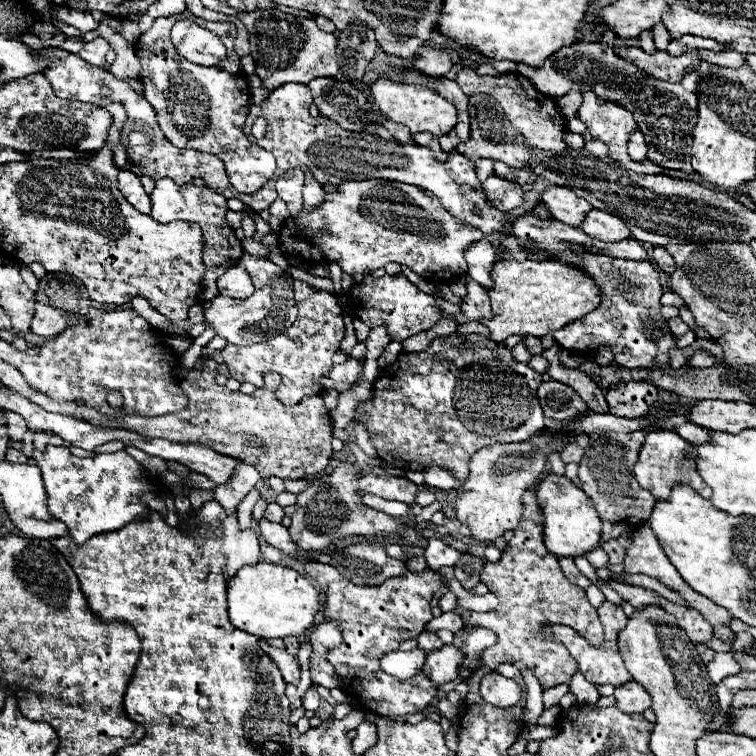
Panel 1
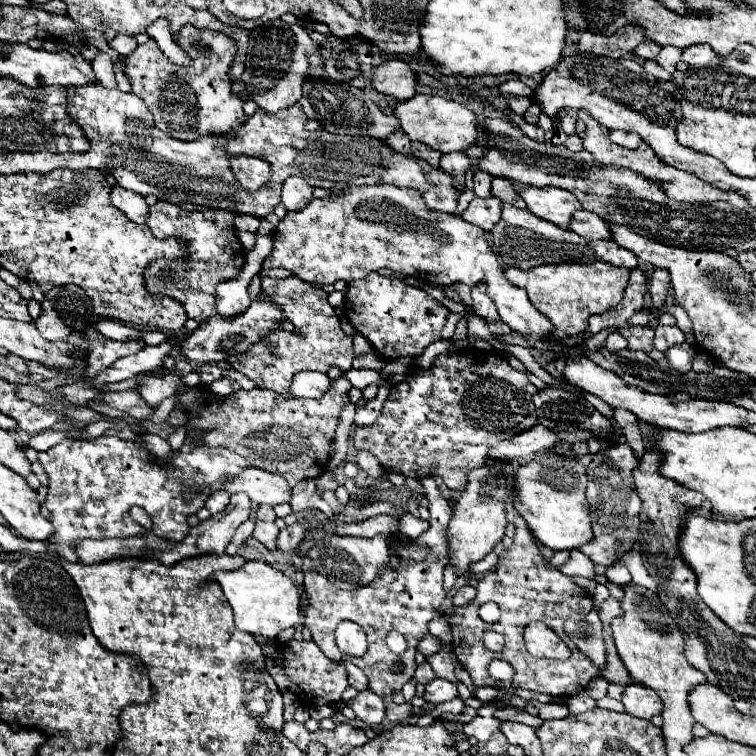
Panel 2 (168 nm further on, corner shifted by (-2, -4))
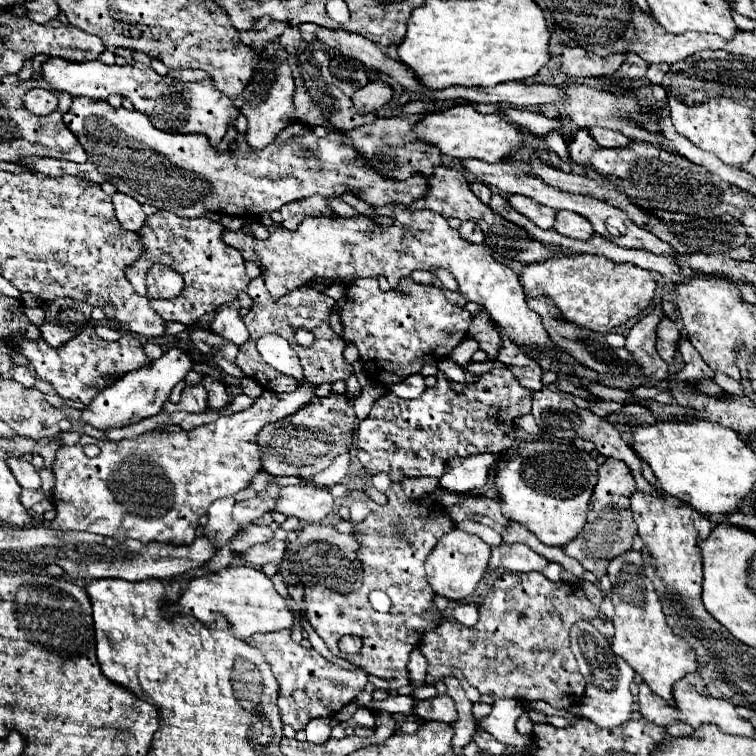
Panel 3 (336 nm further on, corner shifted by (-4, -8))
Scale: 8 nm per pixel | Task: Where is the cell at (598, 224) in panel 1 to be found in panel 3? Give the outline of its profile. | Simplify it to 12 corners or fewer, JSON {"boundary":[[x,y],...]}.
{"boundary":[[557,210],[555,230],[575,240],[595,232],[583,216]]}

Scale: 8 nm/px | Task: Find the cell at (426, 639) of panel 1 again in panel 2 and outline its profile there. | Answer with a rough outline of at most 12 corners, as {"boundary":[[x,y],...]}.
{"boundary":[[449,648],[427,656],[435,676],[457,682]]}

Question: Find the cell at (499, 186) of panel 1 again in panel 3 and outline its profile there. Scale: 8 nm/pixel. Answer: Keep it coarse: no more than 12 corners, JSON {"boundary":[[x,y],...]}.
{"boundary":[[461,222],[459,236],[481,244],[485,234],[473,222]]}

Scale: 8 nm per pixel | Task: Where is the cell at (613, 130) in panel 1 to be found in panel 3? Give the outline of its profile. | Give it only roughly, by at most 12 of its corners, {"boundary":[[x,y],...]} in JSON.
{"boundary":[[587,130],[571,162],[619,178],[665,222],[741,222],[751,192],[663,146],[599,146]]}

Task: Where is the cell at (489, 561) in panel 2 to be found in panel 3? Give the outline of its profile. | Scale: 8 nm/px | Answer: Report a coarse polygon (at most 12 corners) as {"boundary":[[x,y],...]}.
{"boundary":[[525,544],[491,548],[491,568],[543,570],[549,562]]}

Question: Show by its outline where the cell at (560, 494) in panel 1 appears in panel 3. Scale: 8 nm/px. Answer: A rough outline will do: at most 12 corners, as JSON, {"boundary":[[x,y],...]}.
{"boundary":[[519,442],[495,476],[503,516],[547,546],[583,530],[597,462]]}

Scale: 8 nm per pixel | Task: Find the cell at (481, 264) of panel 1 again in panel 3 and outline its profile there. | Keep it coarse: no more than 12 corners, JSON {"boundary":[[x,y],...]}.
{"boundary":[[487,312],[473,318],[469,336],[479,342],[489,362],[497,360],[501,336]]}

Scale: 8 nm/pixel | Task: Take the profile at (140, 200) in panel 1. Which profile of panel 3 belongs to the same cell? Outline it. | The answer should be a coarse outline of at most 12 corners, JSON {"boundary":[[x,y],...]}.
{"boundary":[[113,194],[115,218],[125,230],[139,232],[147,218],[135,198]]}

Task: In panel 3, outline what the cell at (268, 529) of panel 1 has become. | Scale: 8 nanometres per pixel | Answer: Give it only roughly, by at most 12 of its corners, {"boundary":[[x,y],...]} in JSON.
{"boundary":[[249,524],[229,542],[233,552],[271,540],[269,526]]}

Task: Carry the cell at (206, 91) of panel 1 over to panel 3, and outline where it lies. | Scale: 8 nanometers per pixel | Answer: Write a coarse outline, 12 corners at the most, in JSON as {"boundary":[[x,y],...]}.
{"boundary":[[49,58],[53,90],[129,98],[163,132],[217,146],[239,116],[213,80]]}

